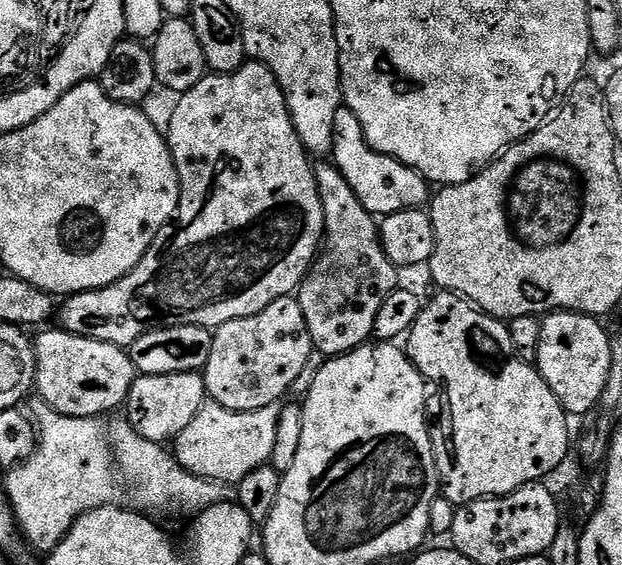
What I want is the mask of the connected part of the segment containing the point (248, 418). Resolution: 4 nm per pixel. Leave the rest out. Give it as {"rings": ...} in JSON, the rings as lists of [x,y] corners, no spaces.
{"rings":[[[207,402],[203,404],[200,414],[192,418],[192,422],[185,430],[180,430],[178,437],[172,441],[174,456],[192,474],[202,476],[206,480],[217,480],[218,483],[227,486],[236,486],[252,470],[264,466],[270,462],[272,446],[276,446],[276,426],[282,413],[278,404],[264,406],[255,412],[233,412],[224,406]]]}

